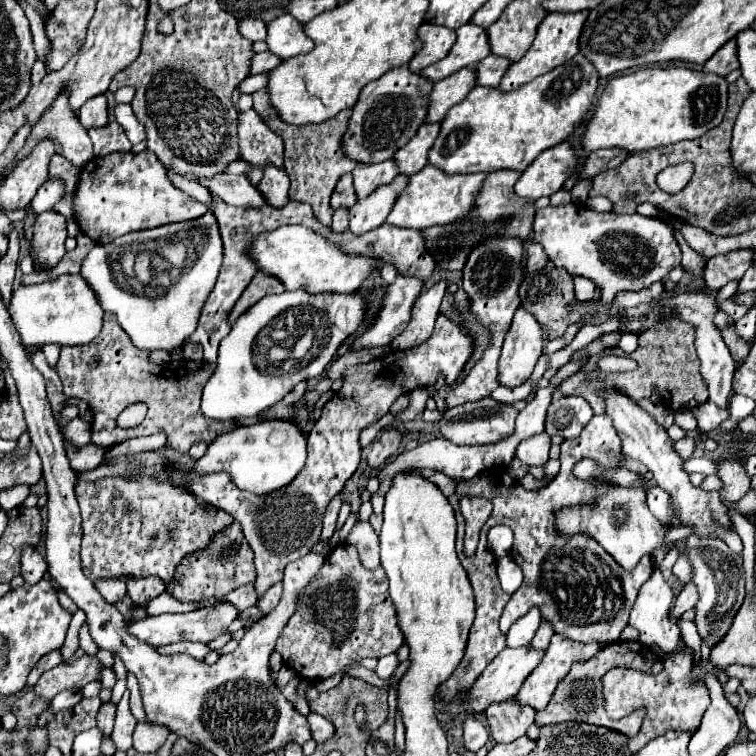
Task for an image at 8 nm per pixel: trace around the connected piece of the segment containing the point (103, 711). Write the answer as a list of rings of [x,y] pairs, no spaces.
[[[103,704],[103,706],[99,708],[99,712],[97,712],[97,728],[99,728],[105,736],[109,736],[111,730],[113,730],[115,710],[117,710],[115,704]]]

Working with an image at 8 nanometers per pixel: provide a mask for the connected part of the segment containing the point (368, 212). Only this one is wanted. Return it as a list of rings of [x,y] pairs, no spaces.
[[[397,174],[397,178],[381,188],[377,192],[369,194],[367,198],[361,198],[353,208],[351,208],[351,230],[353,234],[365,234],[367,230],[373,230],[381,226],[393,208],[393,202],[397,200],[397,194],[405,190],[409,184],[407,174]]]

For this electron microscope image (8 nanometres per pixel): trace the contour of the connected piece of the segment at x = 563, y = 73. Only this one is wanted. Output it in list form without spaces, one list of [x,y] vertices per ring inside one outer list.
[[[581,52],[573,56],[569,62],[553,68],[543,76],[537,76],[535,80],[511,92],[501,92],[499,88],[493,86],[475,86],[463,102],[455,104],[447,112],[445,120],[441,122],[439,138],[429,152],[429,162],[445,170],[447,174],[495,172],[501,168],[525,170],[543,150],[567,140],[573,134],[573,130],[577,130],[583,124],[593,104],[597,88],[599,88],[599,74],[595,66]]]

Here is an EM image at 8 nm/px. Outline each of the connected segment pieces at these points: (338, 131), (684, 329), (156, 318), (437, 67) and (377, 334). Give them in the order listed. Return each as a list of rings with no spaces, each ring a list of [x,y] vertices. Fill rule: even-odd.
[[[257,90],[253,94],[253,108],[259,112],[259,116],[265,120],[265,124],[283,138],[285,142],[285,164],[283,168],[287,170],[289,178],[291,178],[291,188],[289,188],[289,198],[297,200],[297,202],[307,202],[313,206],[315,216],[319,218],[319,222],[323,222],[325,226],[331,224],[331,214],[333,208],[329,204],[331,192],[335,188],[335,184],[339,182],[339,178],[347,172],[353,172],[357,168],[357,162],[353,162],[345,152],[343,152],[343,134],[347,130],[349,118],[351,118],[351,108],[343,110],[341,114],[337,114],[335,118],[329,118],[321,124],[313,124],[313,126],[287,126],[287,122],[281,122],[281,118],[277,118],[277,114],[273,114],[273,106],[269,106],[269,92],[265,90]]]
[[[673,318],[661,320],[661,322],[643,322],[639,348],[627,356],[637,362],[637,370],[619,372],[619,374],[587,373],[595,369],[594,356],[590,356],[581,370],[573,374],[573,378],[567,378],[565,382],[561,382],[559,390],[565,396],[583,396],[591,404],[595,414],[605,414],[605,394],[601,394],[601,386],[607,386],[607,384],[617,386],[617,390],[625,390],[625,394],[629,394],[633,402],[649,398],[653,392],[653,386],[659,386],[659,394],[667,404],[671,404],[673,410],[691,410],[703,404],[709,396],[705,388],[705,380],[699,372],[699,358],[695,354],[693,340],[695,340],[695,330],[687,322],[673,320]]]
[[[207,212],[201,218],[189,220],[189,222],[177,222],[177,224],[165,224],[159,228],[151,228],[151,230],[141,230],[141,232],[129,232],[125,236],[119,236],[117,240],[113,240],[111,244],[97,244],[85,258],[83,268],[81,268],[81,276],[89,282],[89,286],[97,292],[97,298],[103,306],[105,312],[111,312],[117,316],[119,326],[129,334],[131,342],[139,348],[147,348],[147,350],[169,350],[173,352],[177,346],[183,344],[183,340],[193,334],[195,326],[197,326],[197,318],[199,312],[203,308],[203,302],[207,300],[209,292],[215,286],[219,268],[223,262],[223,242],[221,242],[221,232],[217,226],[217,218]],[[189,228],[205,228],[207,230],[207,242],[197,258],[197,262],[187,268],[175,284],[171,284],[167,288],[165,294],[159,296],[141,296],[135,292],[127,292],[117,284],[117,272],[113,268],[115,262],[115,254],[117,248],[125,248],[125,246],[133,246],[133,244],[145,244],[149,240],[159,240],[159,238],[169,238],[179,230],[189,230]]]
[[[467,22],[465,26],[461,26],[457,30],[457,42],[451,48],[451,52],[447,54],[447,58],[443,58],[441,62],[435,62],[433,66],[425,68],[419,74],[427,76],[433,82],[439,82],[461,68],[479,64],[489,54],[491,54],[489,36],[487,36],[485,28],[475,26],[473,22]]]
[[[397,276],[397,280],[387,288],[383,308],[375,324],[361,338],[355,338],[351,348],[361,350],[369,346],[383,346],[389,344],[397,334],[401,334],[409,322],[413,302],[421,294],[423,286],[425,282],[421,282],[421,278]]]

